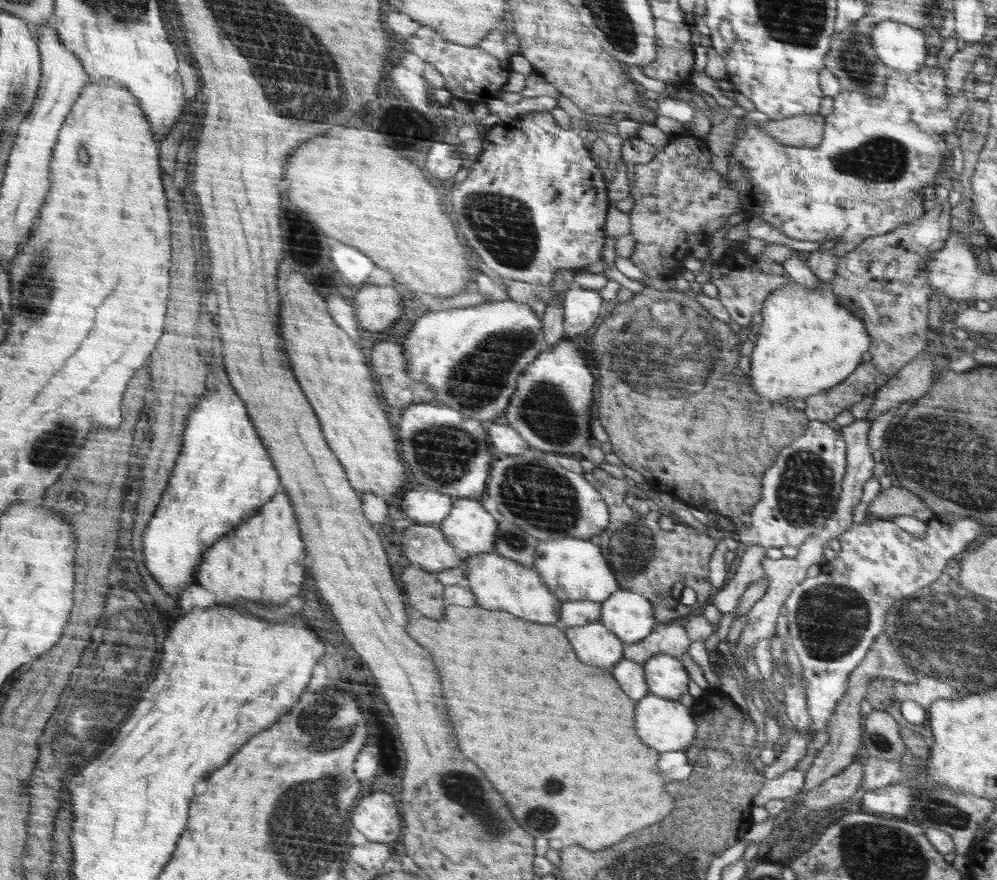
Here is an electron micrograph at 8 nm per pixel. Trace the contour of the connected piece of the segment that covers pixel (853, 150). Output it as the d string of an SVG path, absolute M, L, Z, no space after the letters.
M922 67L919 71L911 72L910 74L898 73L892 70L887 77L887 92L884 96L868 96L863 92L852 92L842 90L840 94L833 97L834 110L828 114L826 118L826 127L823 130L823 142L815 147L807 145L785 145L776 141L775 137L768 131L764 130L754 121L748 122L743 126L743 118L738 118L737 130L732 132L730 142L732 142L732 155L726 158L729 160L730 168L728 169L727 183L732 189L739 193L740 204L743 205L743 215L746 220L752 218L762 218L764 222L768 222L770 226L778 228L782 234L786 234L788 238L796 240L809 240L825 242L826 240L836 239L837 243L831 249L831 252L838 254L839 258L859 246L863 240L876 235L883 235L887 232L894 231L898 227L902 227L906 223L916 222L928 208L924 208L924 188L926 186L935 186L938 174L943 170L944 164L948 160L953 160L952 149L954 146L948 144L948 134L958 133L958 126L961 125L963 119L969 112L970 103L966 98L964 89L954 93L952 101L948 99L948 86L946 67Z

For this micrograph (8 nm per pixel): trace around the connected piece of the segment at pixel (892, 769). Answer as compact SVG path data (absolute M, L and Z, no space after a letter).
M870 756L866 760L863 770L864 776L861 787L866 792L872 792L901 779L899 761L889 761Z

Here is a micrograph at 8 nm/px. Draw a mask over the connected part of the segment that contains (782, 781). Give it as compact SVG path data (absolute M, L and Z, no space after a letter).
M794 766L790 771L765 782L765 786L755 796L756 805L764 806L765 803L774 799L791 802L804 786L805 779L806 774Z

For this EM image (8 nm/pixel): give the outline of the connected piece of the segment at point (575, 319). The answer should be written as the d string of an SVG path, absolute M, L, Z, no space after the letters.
M573 283L565 292L563 302L564 330L566 338L588 332L600 324L600 312L604 312L604 292L586 289Z

